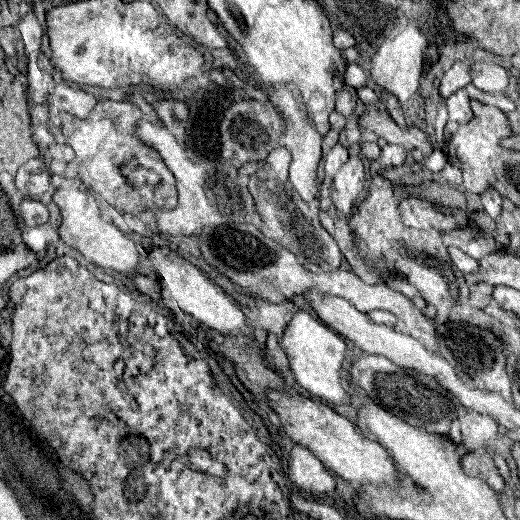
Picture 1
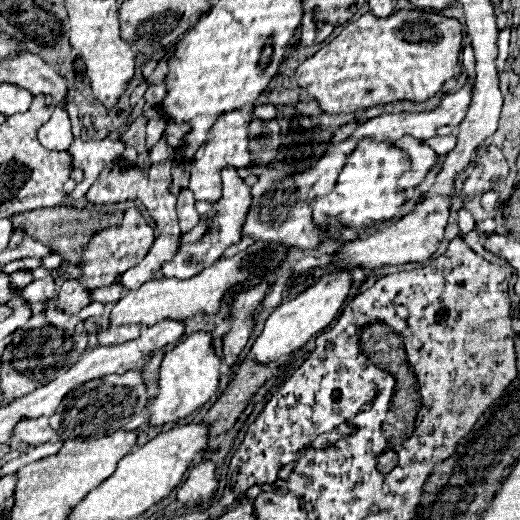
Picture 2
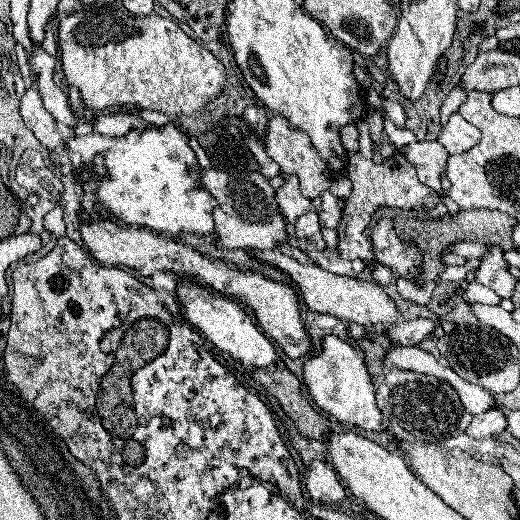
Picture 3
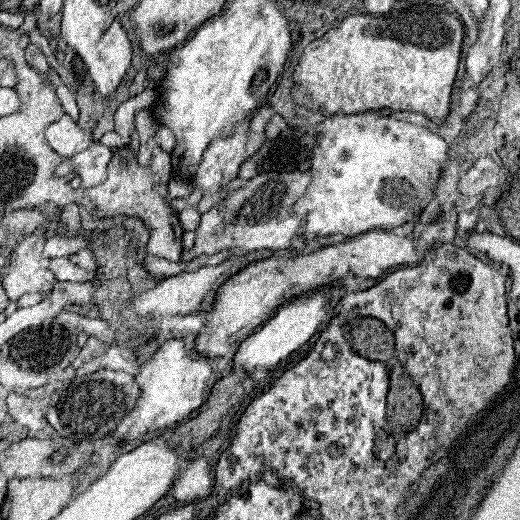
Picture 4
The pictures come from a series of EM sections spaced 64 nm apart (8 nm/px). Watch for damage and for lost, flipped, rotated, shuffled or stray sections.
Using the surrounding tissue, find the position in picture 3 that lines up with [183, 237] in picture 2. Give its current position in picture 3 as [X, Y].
[336, 237]

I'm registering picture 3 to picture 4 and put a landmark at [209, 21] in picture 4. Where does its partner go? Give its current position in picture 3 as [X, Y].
[310, 21]

